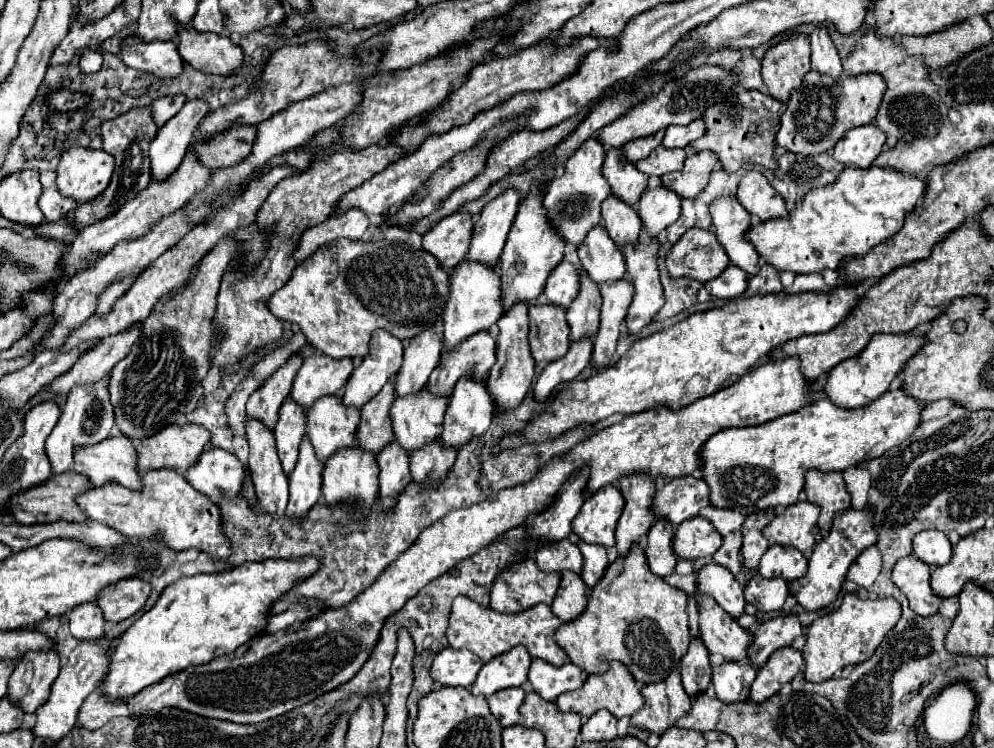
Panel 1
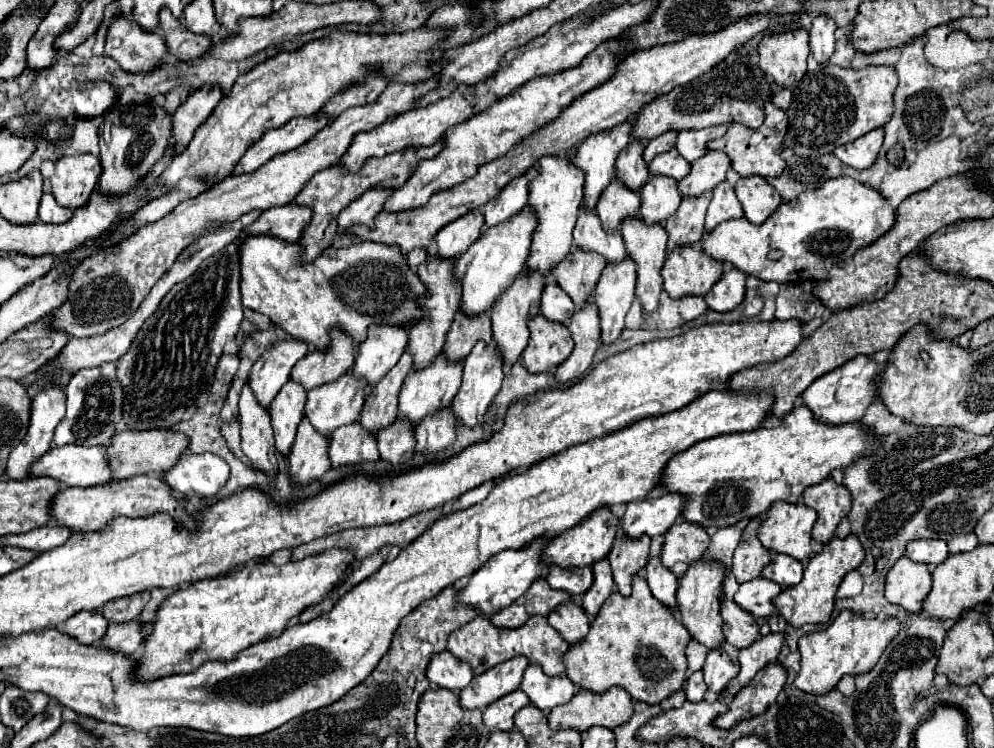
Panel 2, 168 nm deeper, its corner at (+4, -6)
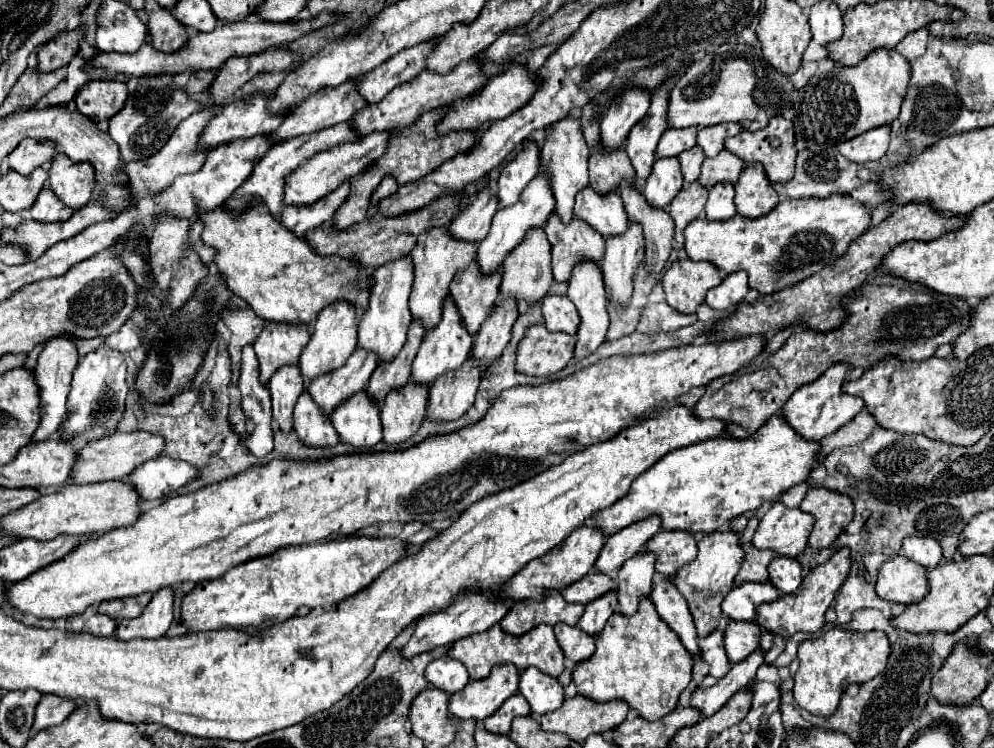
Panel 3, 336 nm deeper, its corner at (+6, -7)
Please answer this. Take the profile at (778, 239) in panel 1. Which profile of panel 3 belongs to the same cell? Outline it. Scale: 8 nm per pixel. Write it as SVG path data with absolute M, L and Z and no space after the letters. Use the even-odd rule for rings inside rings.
M831 195L827 199L785 199L771 213L759 219L747 219L743 215L735 215L727 221L695 219L695 223L687 225L683 237L689 259L709 261L727 275L743 269L749 275L749 287L759 291L761 295L769 295L807 279L823 267L831 267L847 251L849 243L853 243L861 233L865 233L867 223L869 213L865 205L847 195Z

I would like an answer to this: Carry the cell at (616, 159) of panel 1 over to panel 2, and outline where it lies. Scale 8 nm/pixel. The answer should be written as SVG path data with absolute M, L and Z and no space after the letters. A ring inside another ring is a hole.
M631 140L629 146L621 150L615 162L615 178L619 178L629 190L635 190L635 192L639 192L641 186L645 186L645 182L649 180L647 164L641 158L643 148L645 148L643 142Z

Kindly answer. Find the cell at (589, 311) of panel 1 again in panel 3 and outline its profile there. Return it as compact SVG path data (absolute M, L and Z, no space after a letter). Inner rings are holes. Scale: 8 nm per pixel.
M553 211L545 223L545 233L553 253L553 277L559 283L569 281L573 265L579 259L595 259L597 263L603 259L603 237L597 231L591 231L591 227L587 227L581 219L563 223Z

